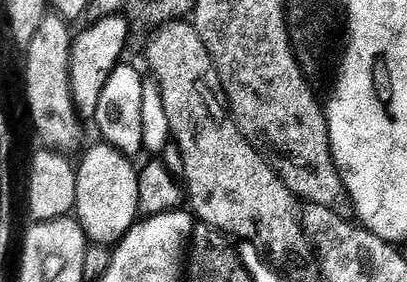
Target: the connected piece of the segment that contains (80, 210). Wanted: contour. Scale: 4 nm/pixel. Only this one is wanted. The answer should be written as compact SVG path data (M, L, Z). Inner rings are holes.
M98 146L91 149L89 147L82 156L83 164L78 164L74 214L92 244L100 243L111 249L123 242L140 218L139 171L131 164L134 162L122 155L116 147Z

